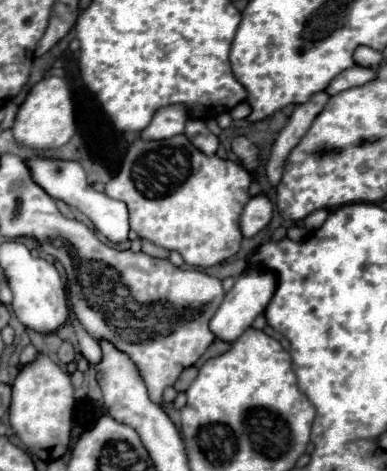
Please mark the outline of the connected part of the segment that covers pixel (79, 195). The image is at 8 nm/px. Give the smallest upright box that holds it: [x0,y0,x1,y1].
[28,159,130,243]

